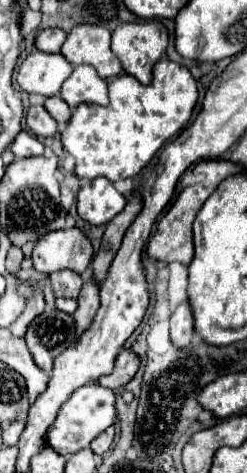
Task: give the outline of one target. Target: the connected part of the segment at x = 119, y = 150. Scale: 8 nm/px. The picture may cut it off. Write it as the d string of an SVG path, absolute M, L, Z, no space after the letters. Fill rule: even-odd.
M162 58L154 66L152 84L144 86L136 78L124 74L108 84L108 106L80 104L76 106L68 126L62 132L64 148L76 158L78 178L104 176L112 182L136 176L176 132L180 132L194 110L198 90L188 68Z

